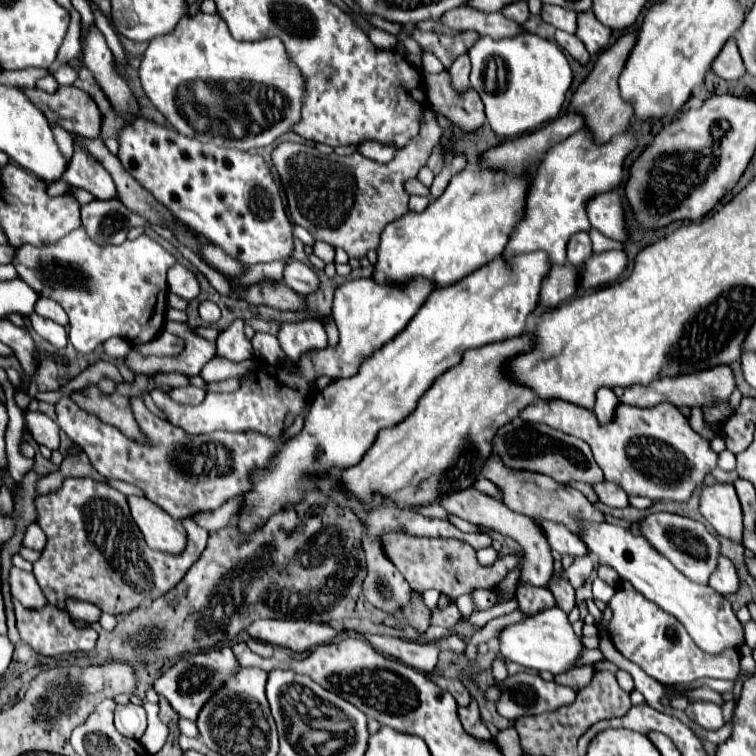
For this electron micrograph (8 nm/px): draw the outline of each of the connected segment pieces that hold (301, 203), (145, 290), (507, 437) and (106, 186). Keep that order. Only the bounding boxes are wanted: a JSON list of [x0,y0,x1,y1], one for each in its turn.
[[273,110,441,260],[11,228,175,353],[493,418,603,484],[60,142,119,200]]

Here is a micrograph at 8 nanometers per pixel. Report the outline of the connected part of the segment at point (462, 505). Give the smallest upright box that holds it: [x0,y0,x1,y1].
[439,488,553,586]

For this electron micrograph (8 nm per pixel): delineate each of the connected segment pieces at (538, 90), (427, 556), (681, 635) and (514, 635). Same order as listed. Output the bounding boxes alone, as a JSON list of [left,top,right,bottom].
[[469,32,573,138],[379,532,519,600],[609,582,740,686],[499,608,583,674]]

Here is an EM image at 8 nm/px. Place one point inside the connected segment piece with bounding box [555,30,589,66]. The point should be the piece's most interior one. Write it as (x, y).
(572, 44)

